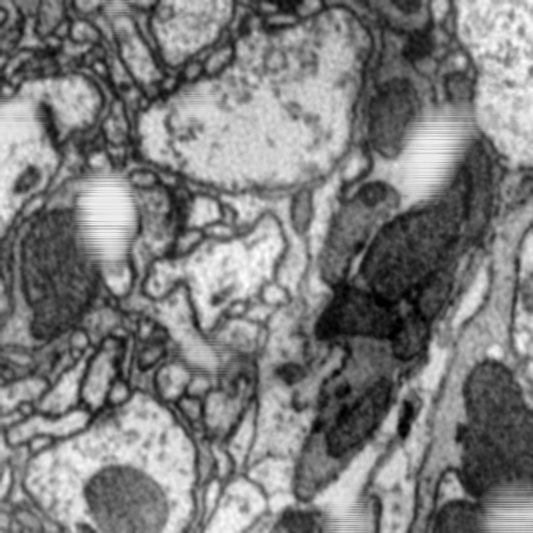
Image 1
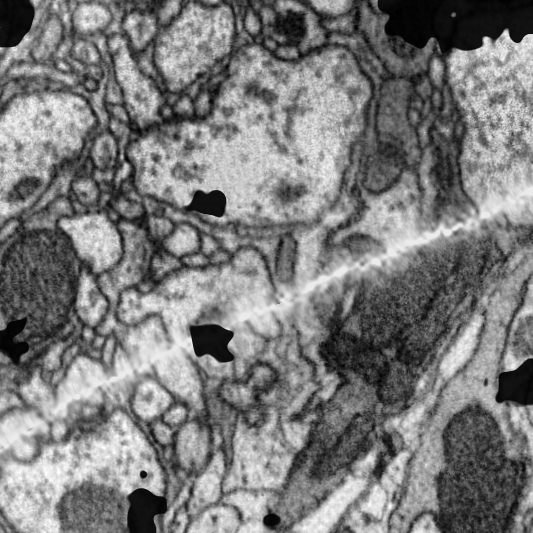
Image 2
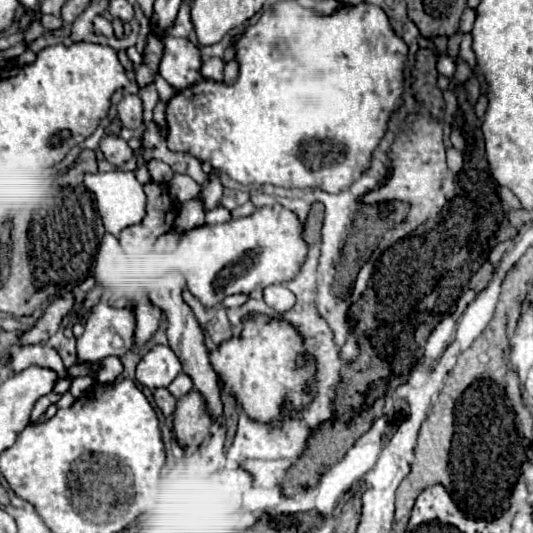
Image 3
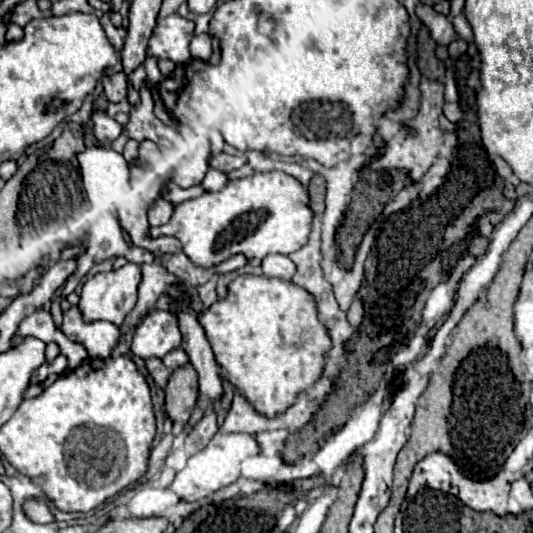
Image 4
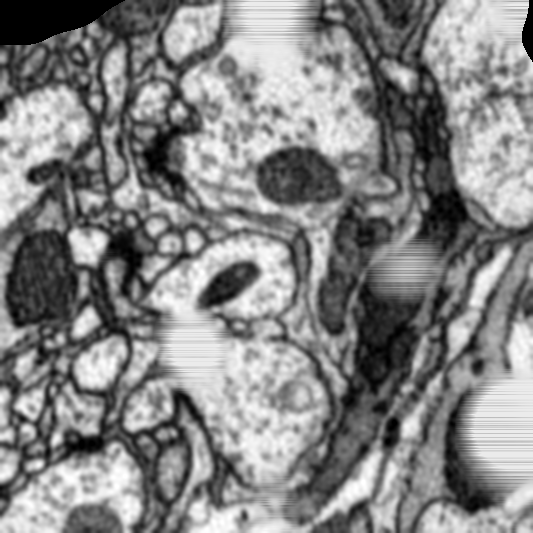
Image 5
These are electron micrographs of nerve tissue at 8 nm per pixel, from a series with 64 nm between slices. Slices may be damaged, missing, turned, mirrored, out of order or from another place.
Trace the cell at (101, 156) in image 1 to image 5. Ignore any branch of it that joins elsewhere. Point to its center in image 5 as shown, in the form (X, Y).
(90, 203)

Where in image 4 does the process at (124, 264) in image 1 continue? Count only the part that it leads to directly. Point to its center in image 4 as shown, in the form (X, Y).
(106, 241)

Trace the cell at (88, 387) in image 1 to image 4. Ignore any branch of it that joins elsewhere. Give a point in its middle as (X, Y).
(109, 296)

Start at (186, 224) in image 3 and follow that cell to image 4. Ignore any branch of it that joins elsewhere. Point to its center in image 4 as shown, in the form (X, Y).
(192, 174)

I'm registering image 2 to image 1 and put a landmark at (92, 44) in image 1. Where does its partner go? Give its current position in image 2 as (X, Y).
(89, 68)

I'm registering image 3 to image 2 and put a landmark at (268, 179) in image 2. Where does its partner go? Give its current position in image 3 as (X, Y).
(296, 141)

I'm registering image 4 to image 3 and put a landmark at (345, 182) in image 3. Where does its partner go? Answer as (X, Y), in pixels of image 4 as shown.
(342, 151)

